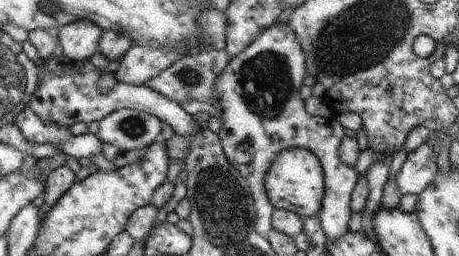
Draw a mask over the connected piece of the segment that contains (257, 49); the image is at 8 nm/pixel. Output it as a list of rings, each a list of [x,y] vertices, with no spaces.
[[[272,23],[246,45],[238,55],[230,58],[219,76],[214,79],[214,93],[220,112],[217,135],[223,154],[234,171],[238,171],[250,188],[254,206],[252,229],[264,237],[270,230],[273,207],[264,191],[264,173],[268,171],[276,153],[288,147],[303,147],[316,156],[325,176],[324,197],[317,213],[320,229],[326,239],[338,239],[344,235],[350,217],[350,192],[357,179],[355,168],[344,165],[338,159],[338,145],[343,138],[343,127],[333,117],[308,115],[298,88],[306,73],[304,53],[290,31],[288,23]]]

